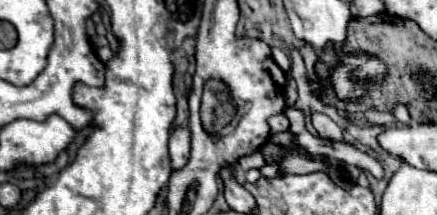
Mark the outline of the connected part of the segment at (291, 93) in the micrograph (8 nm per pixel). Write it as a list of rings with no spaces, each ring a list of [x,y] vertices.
[[[286,72],[284,96],[286,96],[286,106],[294,106],[294,100],[298,98],[298,90],[296,90],[296,82],[294,82],[294,78],[292,78],[292,74],[290,74],[290,72]]]

